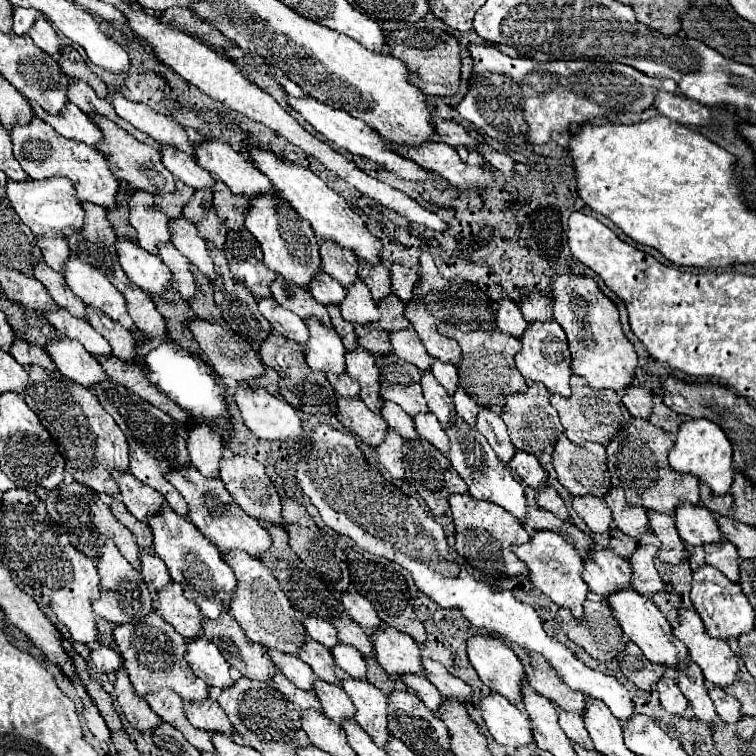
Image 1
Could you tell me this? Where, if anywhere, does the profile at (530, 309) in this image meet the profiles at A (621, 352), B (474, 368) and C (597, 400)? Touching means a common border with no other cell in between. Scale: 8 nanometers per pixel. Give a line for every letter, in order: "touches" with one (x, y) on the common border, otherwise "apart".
A: touches (552, 309)
B: apart
C: apart

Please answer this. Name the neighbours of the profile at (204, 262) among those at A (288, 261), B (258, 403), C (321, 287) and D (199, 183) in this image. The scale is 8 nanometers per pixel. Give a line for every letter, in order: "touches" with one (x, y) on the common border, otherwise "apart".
A: apart
B: apart
C: apart
D: apart

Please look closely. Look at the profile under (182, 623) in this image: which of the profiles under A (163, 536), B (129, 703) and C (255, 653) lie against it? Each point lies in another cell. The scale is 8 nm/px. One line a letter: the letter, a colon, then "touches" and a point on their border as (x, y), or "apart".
A: touches (187, 598)
B: apart
C: touches (203, 626)

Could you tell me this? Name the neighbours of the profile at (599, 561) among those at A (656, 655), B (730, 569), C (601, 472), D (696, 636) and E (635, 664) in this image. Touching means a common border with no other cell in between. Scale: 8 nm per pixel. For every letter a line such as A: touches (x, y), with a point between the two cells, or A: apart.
A: touches (617, 592)
B: apart
C: apart
D: apart
E: apart

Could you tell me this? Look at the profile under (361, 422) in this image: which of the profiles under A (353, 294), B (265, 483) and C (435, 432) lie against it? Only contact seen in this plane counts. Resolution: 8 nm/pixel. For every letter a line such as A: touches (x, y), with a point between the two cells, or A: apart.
A: apart
B: apart
C: apart

